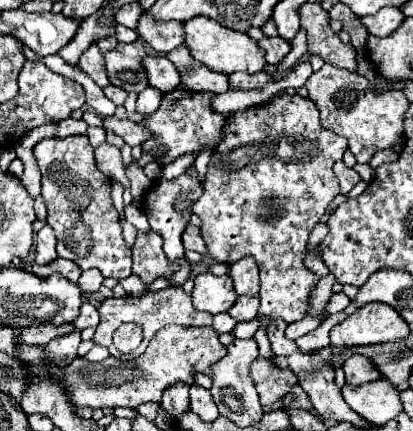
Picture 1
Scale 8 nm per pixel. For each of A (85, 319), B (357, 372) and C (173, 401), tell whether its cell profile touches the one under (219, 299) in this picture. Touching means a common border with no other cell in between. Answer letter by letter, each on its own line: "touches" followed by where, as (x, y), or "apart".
A: apart
B: apart
C: apart

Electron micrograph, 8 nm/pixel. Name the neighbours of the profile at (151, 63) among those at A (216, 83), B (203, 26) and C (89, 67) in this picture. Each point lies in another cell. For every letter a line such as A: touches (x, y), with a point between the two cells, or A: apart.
A: touches (175, 69)
B: apart
C: apart

